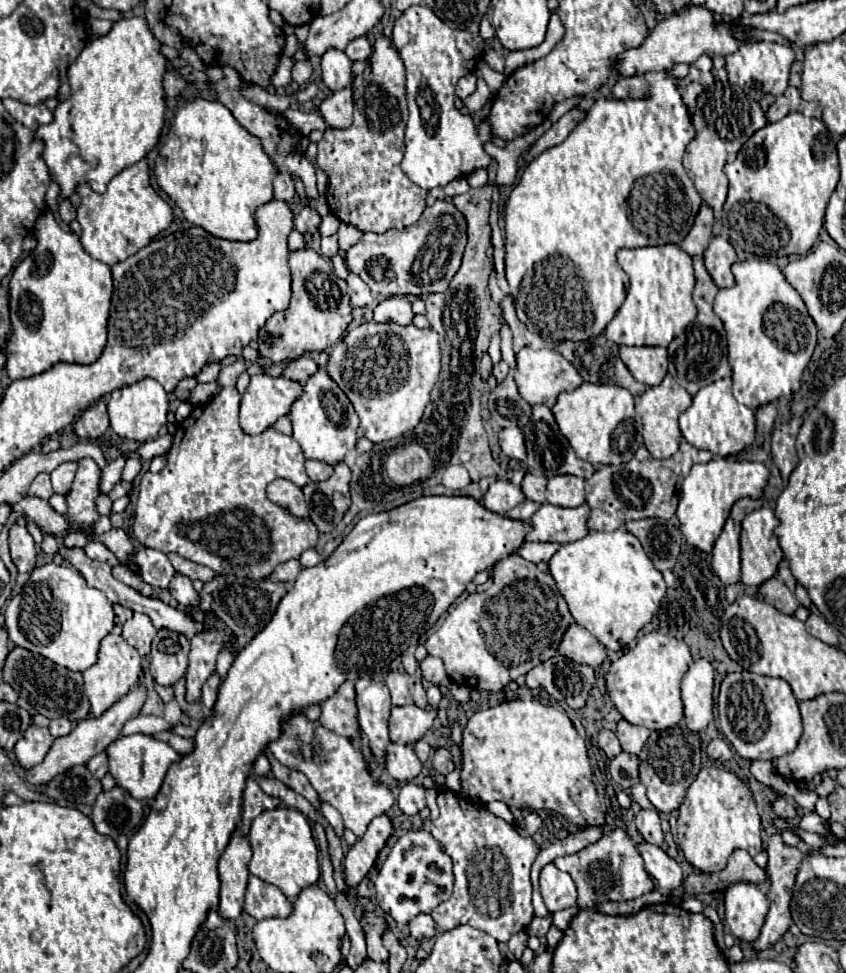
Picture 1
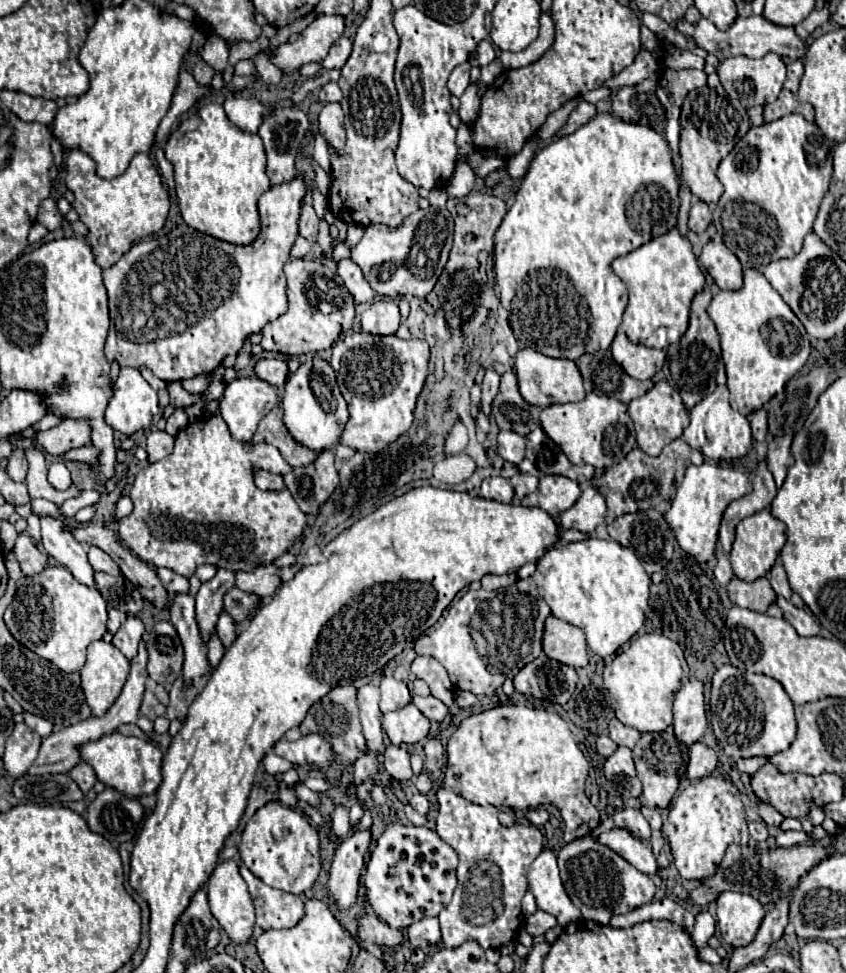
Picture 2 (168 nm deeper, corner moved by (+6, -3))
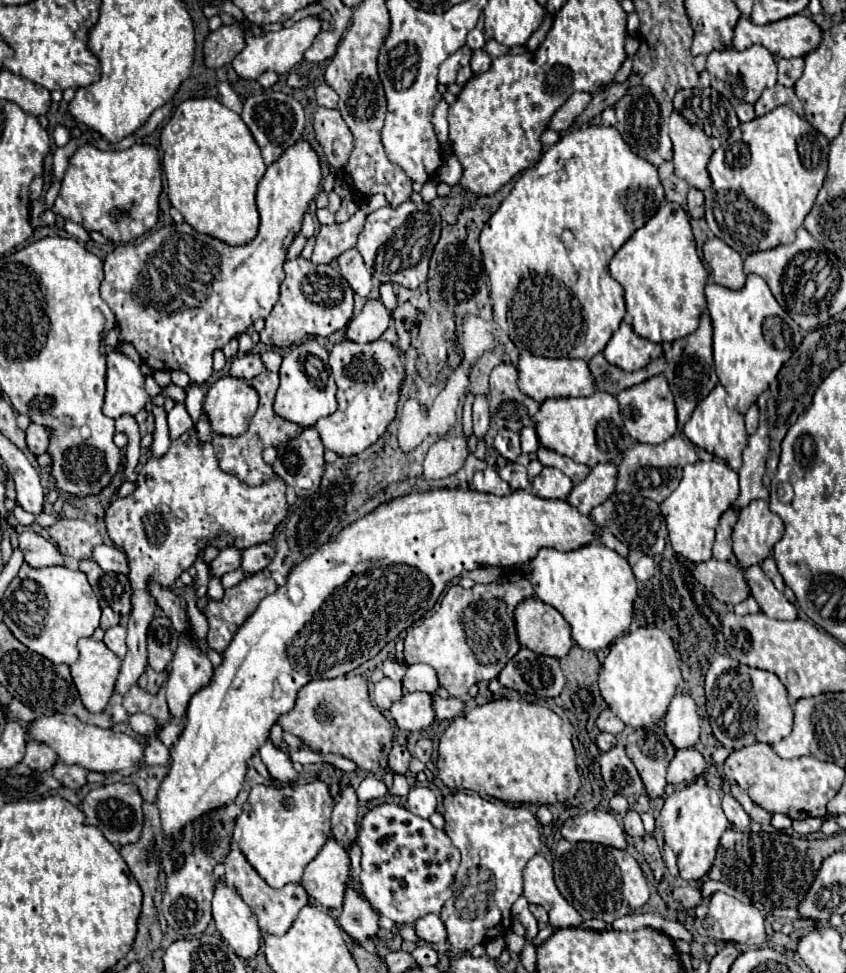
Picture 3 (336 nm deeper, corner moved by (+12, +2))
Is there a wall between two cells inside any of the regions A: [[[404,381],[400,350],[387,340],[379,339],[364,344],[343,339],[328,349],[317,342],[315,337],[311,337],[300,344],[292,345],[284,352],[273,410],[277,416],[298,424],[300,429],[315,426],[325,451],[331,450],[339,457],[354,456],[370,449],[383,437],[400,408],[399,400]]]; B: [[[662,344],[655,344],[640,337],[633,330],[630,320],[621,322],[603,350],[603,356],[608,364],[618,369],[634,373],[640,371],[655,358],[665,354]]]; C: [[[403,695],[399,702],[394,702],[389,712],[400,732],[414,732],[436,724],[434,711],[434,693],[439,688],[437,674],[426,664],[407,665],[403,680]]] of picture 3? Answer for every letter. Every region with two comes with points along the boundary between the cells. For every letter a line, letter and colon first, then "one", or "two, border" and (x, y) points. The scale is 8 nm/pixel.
A: two, border (329, 349), (328, 364), (336, 384), (336, 408), (333, 412), (321, 417), (315, 425)
B: one
C: two, border (404, 692), (422, 690), (433, 693)

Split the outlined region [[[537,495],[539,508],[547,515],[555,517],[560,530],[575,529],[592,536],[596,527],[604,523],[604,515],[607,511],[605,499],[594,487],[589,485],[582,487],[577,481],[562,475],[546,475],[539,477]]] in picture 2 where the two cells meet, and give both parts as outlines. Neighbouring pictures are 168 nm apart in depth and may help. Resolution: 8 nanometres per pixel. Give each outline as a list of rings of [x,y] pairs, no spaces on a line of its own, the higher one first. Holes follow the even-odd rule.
[[[562,475],[539,477],[537,490],[539,508],[555,519],[562,511],[570,509],[578,501],[581,493],[582,485],[568,477]]]
[[[582,487],[583,493],[570,509],[562,511],[556,520],[560,530],[575,529],[592,536],[596,527],[604,523],[607,511],[605,499],[594,487]]]

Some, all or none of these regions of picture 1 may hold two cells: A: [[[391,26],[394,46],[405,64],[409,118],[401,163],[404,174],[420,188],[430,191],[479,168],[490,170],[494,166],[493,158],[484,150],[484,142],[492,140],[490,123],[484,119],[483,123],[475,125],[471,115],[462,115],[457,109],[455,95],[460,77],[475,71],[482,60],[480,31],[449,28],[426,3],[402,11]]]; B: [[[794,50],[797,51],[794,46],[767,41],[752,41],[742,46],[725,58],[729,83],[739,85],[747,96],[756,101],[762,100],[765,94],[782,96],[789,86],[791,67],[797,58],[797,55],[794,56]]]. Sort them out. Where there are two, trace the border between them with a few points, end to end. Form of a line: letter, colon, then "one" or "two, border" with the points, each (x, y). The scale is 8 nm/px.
A: one
B: one

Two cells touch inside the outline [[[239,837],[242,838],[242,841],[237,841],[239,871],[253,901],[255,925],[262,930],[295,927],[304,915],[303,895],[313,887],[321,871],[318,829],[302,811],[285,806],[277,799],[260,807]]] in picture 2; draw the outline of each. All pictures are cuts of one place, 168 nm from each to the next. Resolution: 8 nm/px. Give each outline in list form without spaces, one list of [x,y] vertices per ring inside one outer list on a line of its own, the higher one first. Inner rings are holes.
[[[278,799],[266,803],[246,823],[239,837],[242,841],[237,841],[238,861],[266,885],[303,896],[318,879],[321,871],[318,829],[302,811],[285,806]]]
[[[239,861],[239,871],[246,881],[255,908],[255,925],[262,930],[295,927],[304,915],[304,897],[285,893],[266,885]]]

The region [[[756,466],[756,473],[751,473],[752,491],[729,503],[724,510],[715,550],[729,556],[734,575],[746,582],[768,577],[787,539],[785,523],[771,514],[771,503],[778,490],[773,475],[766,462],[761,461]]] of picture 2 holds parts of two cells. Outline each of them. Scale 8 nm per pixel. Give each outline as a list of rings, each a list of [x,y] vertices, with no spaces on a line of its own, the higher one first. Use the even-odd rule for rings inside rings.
[[[756,463],[756,473],[751,473],[752,491],[728,504],[724,510],[719,527],[716,553],[726,554],[732,551],[738,523],[750,515],[771,508],[771,503],[777,495],[777,485],[772,473],[767,469],[767,463]]]
[[[771,508],[762,509],[742,519],[736,526],[736,535],[732,551],[729,553],[729,561],[736,578],[752,582],[761,577],[768,577],[781,549],[786,544],[786,525],[772,516]]]

